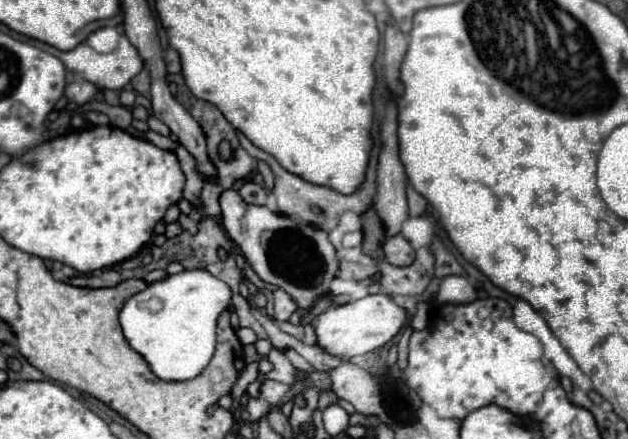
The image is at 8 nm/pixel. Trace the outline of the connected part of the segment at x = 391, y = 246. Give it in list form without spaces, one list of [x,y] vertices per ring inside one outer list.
[[[397,234],[393,238],[387,238],[387,242],[383,246],[383,252],[385,252],[387,262],[393,264],[393,266],[409,266],[415,258],[413,246],[401,234]]]

